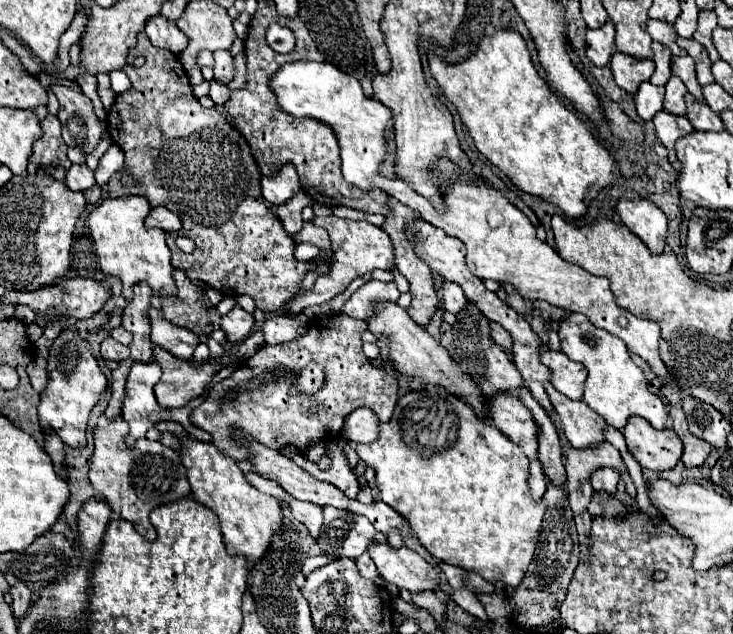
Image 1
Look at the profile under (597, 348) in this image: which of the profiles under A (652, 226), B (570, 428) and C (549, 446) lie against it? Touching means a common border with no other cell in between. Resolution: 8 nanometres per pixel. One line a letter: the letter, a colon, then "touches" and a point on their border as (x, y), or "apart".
A: apart
B: touches (595, 411)
C: apart

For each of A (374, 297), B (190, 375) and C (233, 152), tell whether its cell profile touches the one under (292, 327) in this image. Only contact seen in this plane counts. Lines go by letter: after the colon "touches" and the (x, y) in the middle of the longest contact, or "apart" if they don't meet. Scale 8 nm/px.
A: apart
B: apart
C: touches (275, 312)

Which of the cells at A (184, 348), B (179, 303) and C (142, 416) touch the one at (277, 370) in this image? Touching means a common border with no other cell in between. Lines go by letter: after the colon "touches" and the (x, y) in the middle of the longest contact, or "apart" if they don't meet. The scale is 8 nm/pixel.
A: apart
B: apart
C: touches (203, 401)

